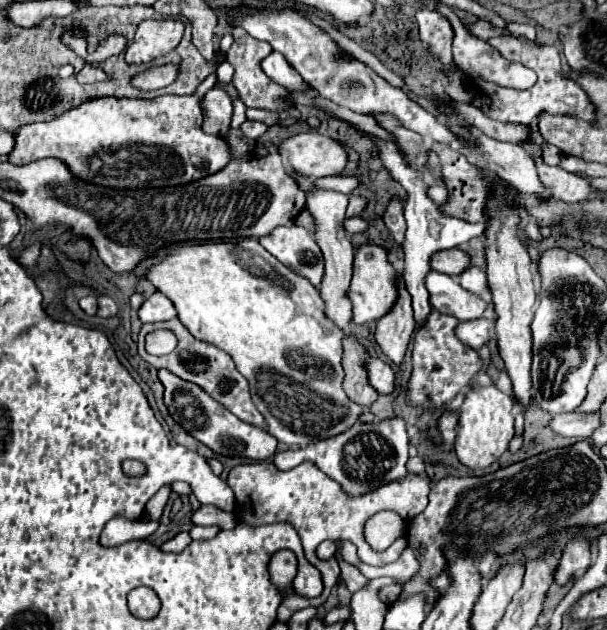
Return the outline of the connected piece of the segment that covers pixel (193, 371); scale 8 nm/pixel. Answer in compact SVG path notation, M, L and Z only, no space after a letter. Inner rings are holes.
M177 318L167 320L167 322L145 324L145 326L141 328L141 332L139 332L139 342L137 342L137 346L139 346L139 356L141 356L143 360L147 360L149 364L153 364L157 370L165 368L165 370L173 372L175 376L185 378L187 382L193 382L193 384L201 386L211 398L215 398L217 402L221 402L229 412L233 412L233 414L235 414L237 418L241 418L243 422L249 422L249 424L259 426L259 428L267 428L267 426L265 426L265 420L261 418L261 414L259 414L257 408L253 406L251 396L249 396L249 386L247 386L245 378L243 378L243 376L237 372L237 368L233 366L233 360L231 360L223 350L217 350L215 346L193 338L193 336L185 330L185 326L181 326L181 322L179 322ZM157 328L173 330L175 336L177 336L177 348L175 348L171 354L159 356L159 358L157 358L157 356L149 356L149 354L145 352L145 344L143 344L143 342L145 342L145 336L147 336L151 330L157 330Z

